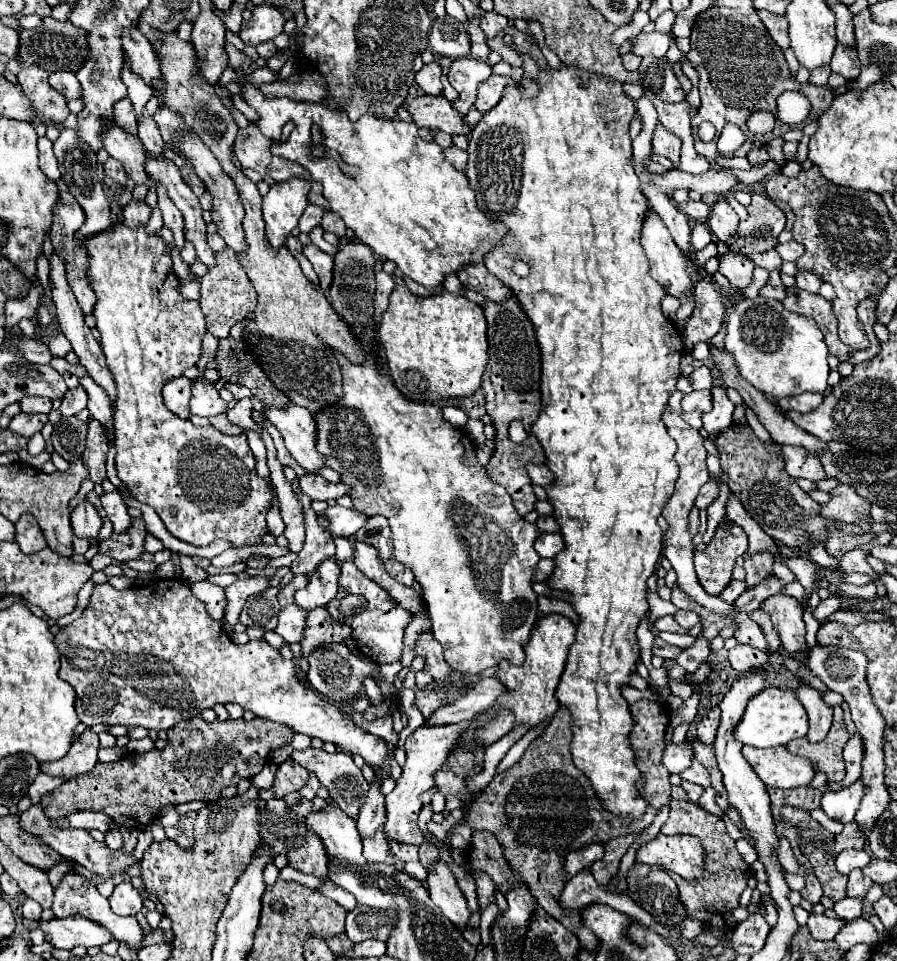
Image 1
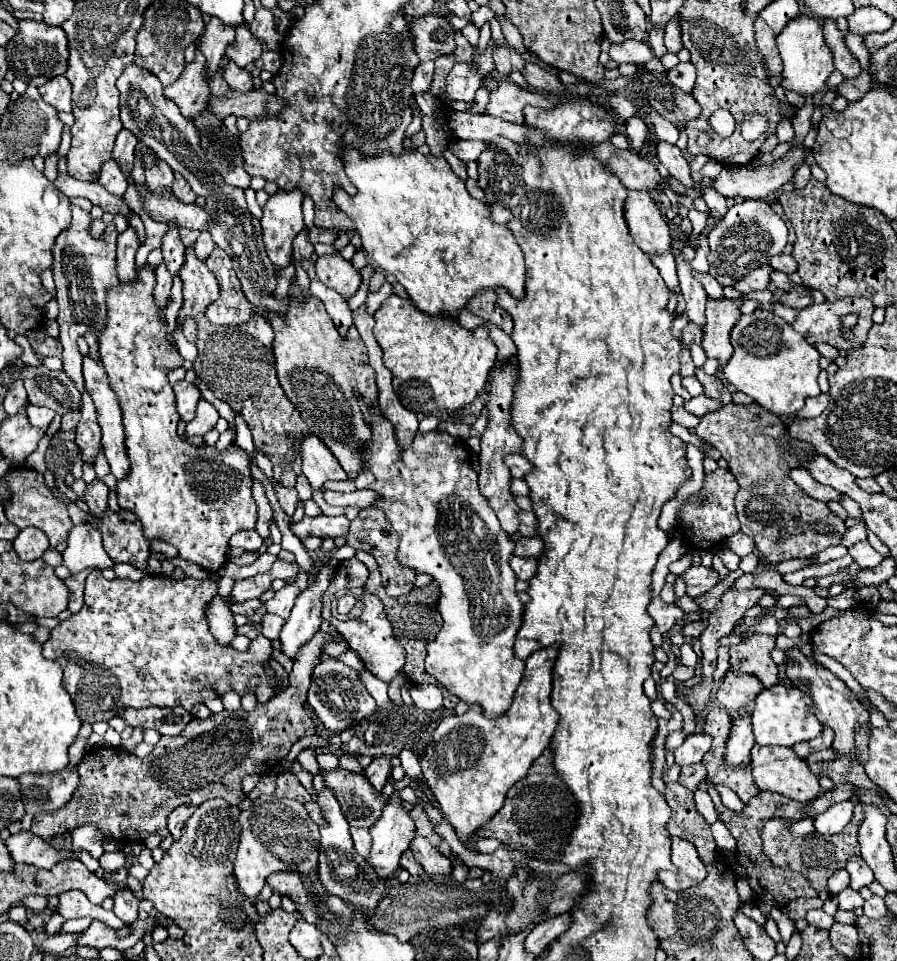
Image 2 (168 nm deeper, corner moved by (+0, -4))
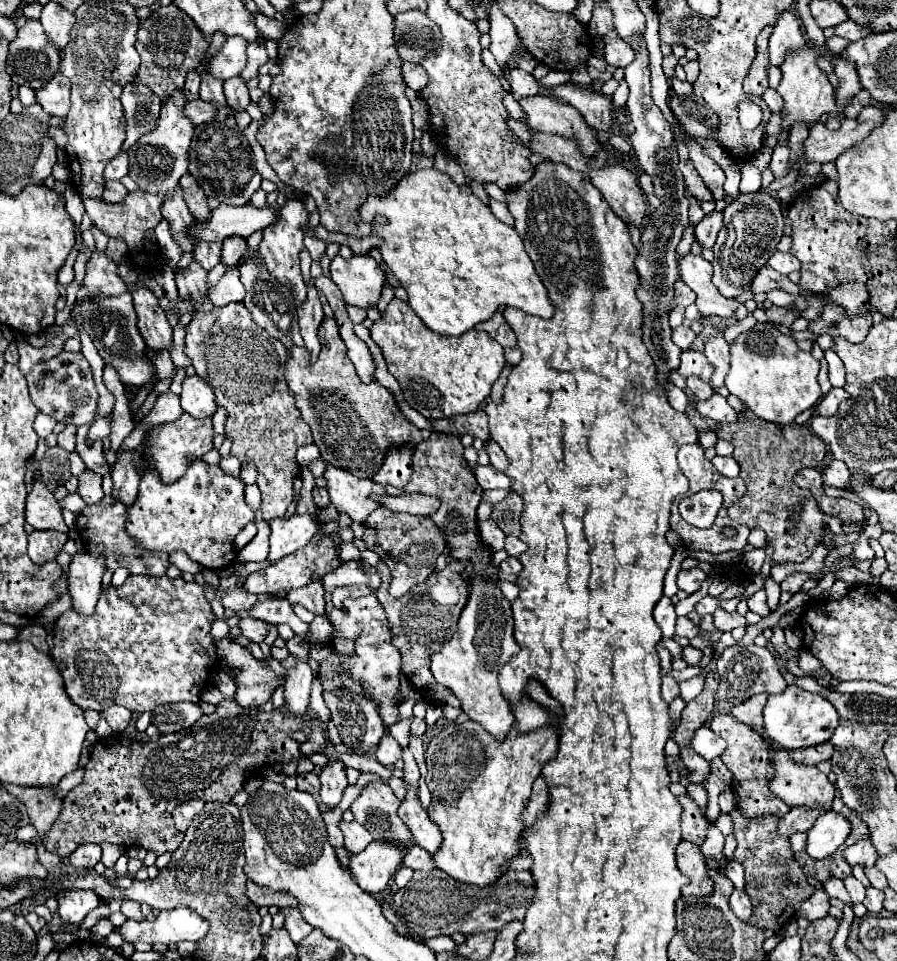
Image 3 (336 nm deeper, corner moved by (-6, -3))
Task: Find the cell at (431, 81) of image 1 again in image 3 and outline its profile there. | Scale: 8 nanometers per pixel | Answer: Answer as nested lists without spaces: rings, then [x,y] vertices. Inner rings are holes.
[[[403,63],[401,77],[403,77],[405,85],[413,91],[421,91],[421,87],[425,87],[425,83],[429,81],[429,79],[425,79],[425,71],[421,71],[421,67],[415,63]]]

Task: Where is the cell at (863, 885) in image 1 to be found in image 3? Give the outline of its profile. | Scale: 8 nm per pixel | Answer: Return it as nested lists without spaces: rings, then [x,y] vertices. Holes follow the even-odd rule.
[[[861,839],[857,843],[853,843],[851,847],[847,847],[843,851],[843,857],[847,859],[849,865],[863,865],[863,867],[871,867],[877,861],[877,851],[871,843],[871,839]]]

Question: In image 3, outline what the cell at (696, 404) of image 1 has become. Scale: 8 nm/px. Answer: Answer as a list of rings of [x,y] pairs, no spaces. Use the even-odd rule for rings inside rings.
[[[715,393],[707,401],[699,401],[697,403],[697,413],[701,413],[703,417],[709,417],[713,421],[719,421],[719,423],[723,423],[723,421],[725,423],[735,423],[737,421],[737,413],[727,403],[727,399],[719,393]]]

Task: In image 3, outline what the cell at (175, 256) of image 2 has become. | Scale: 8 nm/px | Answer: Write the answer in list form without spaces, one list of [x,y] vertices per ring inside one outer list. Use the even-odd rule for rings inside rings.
[[[189,263],[189,267],[177,275],[179,297],[189,301],[189,313],[209,313],[213,303],[209,301],[207,289],[207,271],[199,263]]]

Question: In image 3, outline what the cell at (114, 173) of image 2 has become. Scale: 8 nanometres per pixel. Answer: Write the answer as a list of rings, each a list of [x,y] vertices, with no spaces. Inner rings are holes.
[[[119,181],[105,183],[105,191],[101,195],[103,201],[107,201],[107,203],[121,203],[125,197],[127,197],[127,189]]]

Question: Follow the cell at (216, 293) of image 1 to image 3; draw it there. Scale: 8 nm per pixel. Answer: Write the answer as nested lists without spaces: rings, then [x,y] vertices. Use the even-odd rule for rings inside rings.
[[[233,235],[233,237],[227,237],[223,241],[223,251],[221,251],[221,263],[227,265],[227,267],[233,267],[237,265],[237,261],[243,257],[247,245],[245,245],[245,239],[239,237],[239,235]]]

